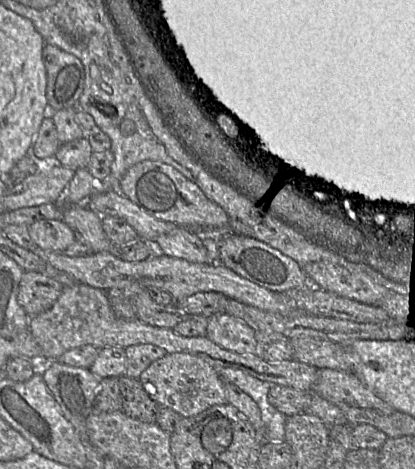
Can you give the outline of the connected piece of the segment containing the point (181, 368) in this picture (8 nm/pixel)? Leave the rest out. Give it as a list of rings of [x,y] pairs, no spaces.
[[[167,353],[152,362],[138,380],[160,407],[170,408],[183,418],[196,416],[214,405],[227,403],[225,382],[216,369],[191,354]]]

